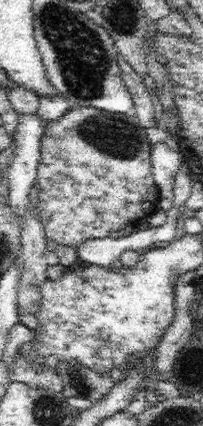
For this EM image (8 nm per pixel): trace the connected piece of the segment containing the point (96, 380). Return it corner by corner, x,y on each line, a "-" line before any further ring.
74,360
59,362
56,372
64,385
61,395
67,399
71,410
88,409
114,386
110,375
95,373
92,368

